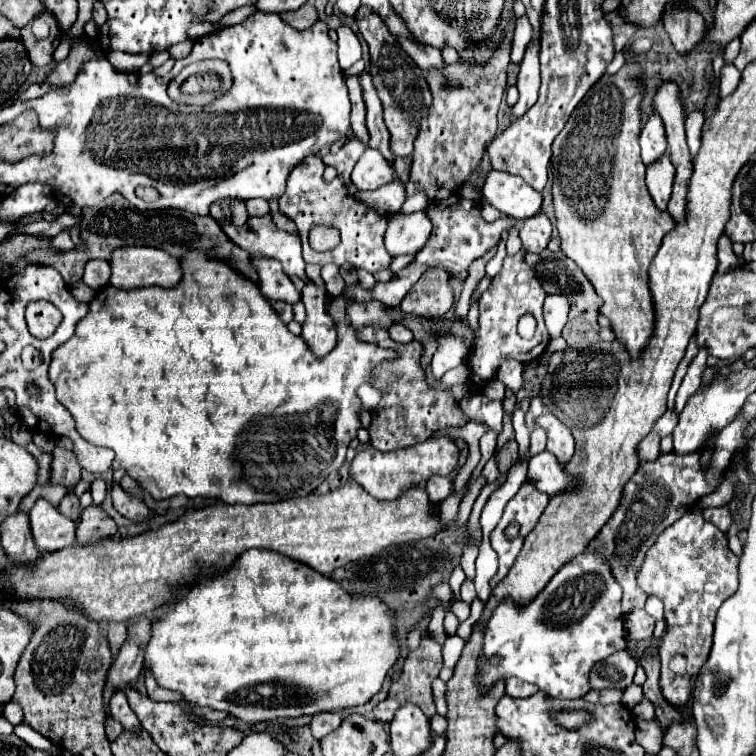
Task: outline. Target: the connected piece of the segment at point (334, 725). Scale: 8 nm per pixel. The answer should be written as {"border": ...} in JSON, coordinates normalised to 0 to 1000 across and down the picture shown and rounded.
{"border":[[[442,940],[439,943],[421,943],[410,954],[410,964],[413,964],[413,972],[423,980],[426,975],[431,975],[442,964],[447,964],[450,956],[452,956],[452,948],[447,943],[442,943]]]}

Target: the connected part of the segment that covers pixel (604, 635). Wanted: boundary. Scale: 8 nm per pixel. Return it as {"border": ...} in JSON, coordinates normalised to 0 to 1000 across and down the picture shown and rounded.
{"border":[[[772,729],[765,737],[759,737],[754,745],[749,745],[709,787],[701,798],[685,800],[675,790],[664,792],[651,813],[638,827],[640,837],[640,853],[632,869],[632,893],[630,906],[635,919],[643,919],[661,898],[685,896],[690,901],[698,901],[709,909],[714,909],[720,917],[735,922],[735,925],[765,925],[772,922],[780,914],[778,893],[783,882],[799,869],[825,861],[831,848],[825,848],[825,824],[823,824],[823,808],[820,808],[820,792],[823,792],[823,776],[815,771],[815,766],[807,758],[804,739],[794,731]]]}

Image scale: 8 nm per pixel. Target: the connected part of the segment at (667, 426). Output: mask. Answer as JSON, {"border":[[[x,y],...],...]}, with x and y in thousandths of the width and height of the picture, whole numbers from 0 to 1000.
{"border":[[[884,541],[884,544],[868,557],[865,567],[878,578],[878,575],[884,575],[884,573],[892,570],[892,565],[894,565],[894,554],[897,554],[897,546],[894,546],[892,541]]]}

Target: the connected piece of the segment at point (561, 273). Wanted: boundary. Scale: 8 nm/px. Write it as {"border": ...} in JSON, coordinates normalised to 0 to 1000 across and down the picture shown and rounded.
{"border":[[[720,332],[714,337],[696,335],[696,348],[709,356],[709,366],[717,374],[717,380],[722,382],[722,388],[746,388],[751,393],[751,398],[754,398],[754,417],[751,417],[751,427],[749,427],[749,433],[743,438],[743,446],[749,448],[751,456],[770,459],[770,456],[786,456],[791,451],[812,448],[810,435],[794,435],[794,430],[791,430],[791,417],[794,417],[791,409],[796,403],[796,396],[788,390],[783,374],[765,356],[765,351],[759,351],[751,343],[741,345],[728,332]]]}

